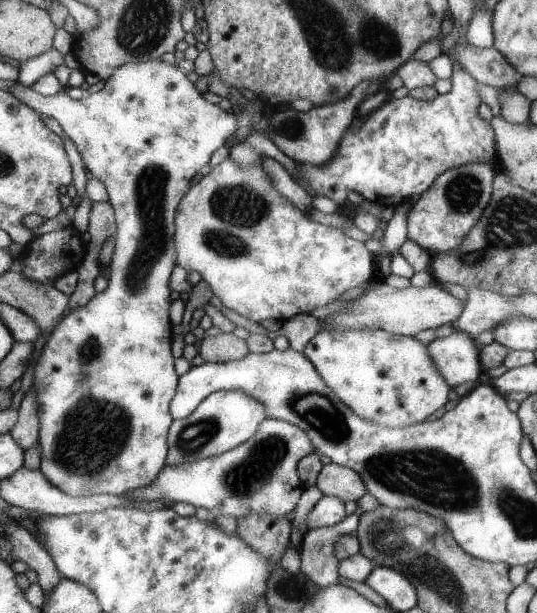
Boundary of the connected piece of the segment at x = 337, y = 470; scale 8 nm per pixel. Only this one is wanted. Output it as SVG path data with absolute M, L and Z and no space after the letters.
M327 464L316 484L320 492L345 501L357 501L367 493L361 476L342 465Z

